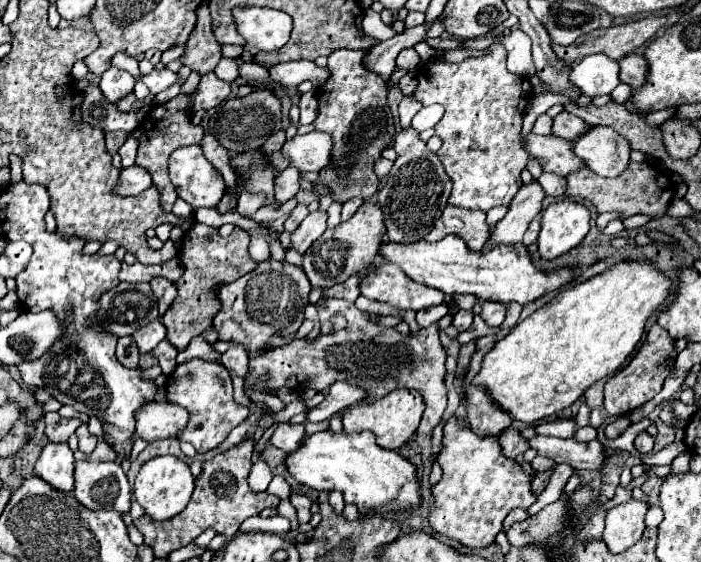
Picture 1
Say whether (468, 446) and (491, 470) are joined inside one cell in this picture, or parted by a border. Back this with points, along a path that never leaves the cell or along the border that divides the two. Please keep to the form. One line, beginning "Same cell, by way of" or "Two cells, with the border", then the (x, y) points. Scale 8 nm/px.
Same cell, by way of (471, 459)

